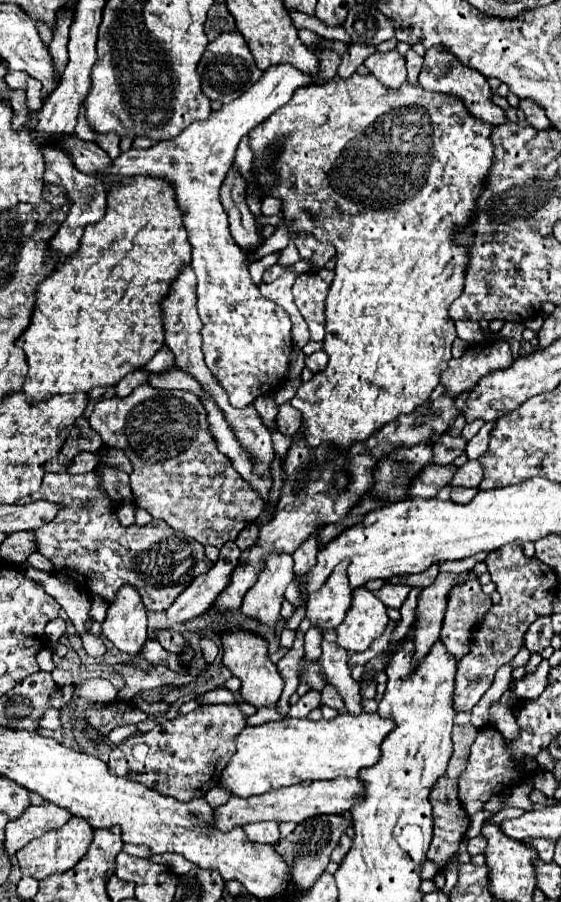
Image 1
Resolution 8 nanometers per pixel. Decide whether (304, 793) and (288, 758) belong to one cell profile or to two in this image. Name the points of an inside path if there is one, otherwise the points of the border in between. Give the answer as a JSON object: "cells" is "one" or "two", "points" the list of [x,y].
{"cells":"two","points":[[231,795],[238,798],[251,798],[258,794],[268,793],[268,790],[282,789],[303,783],[333,780],[339,777],[357,777]]}

